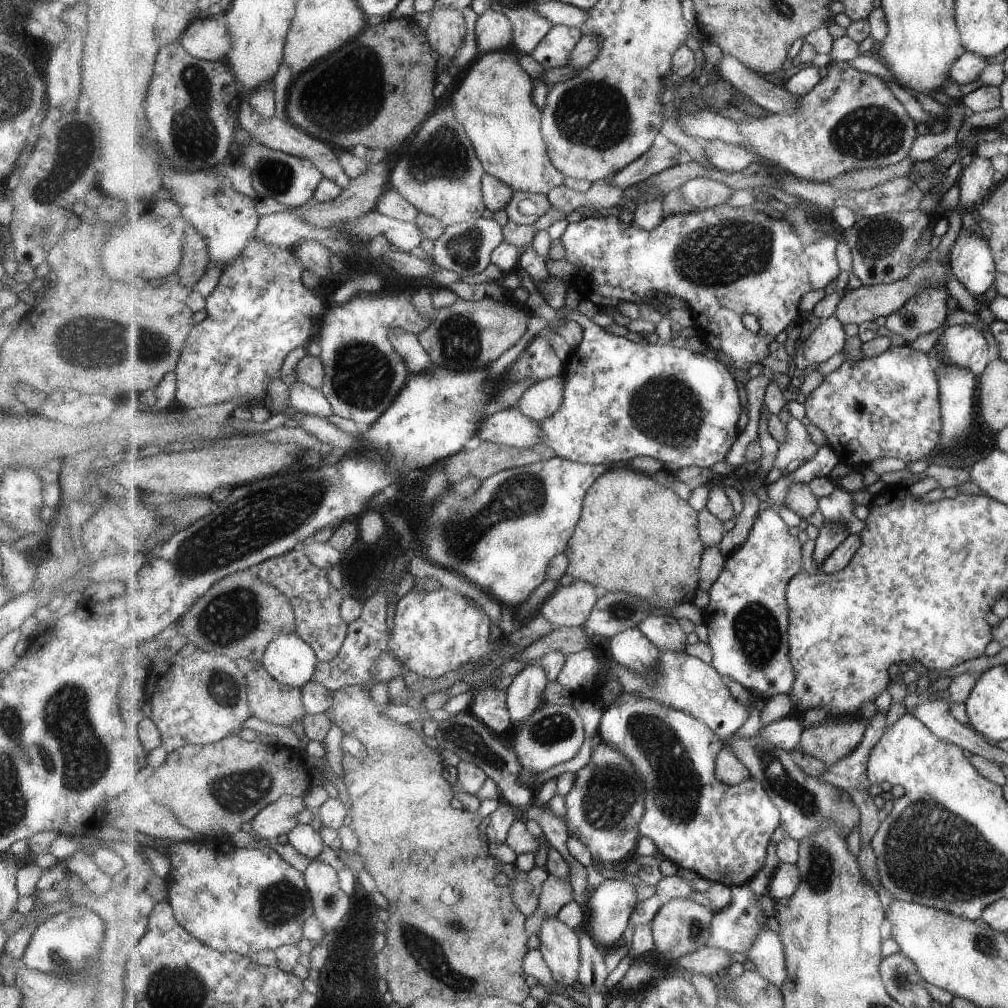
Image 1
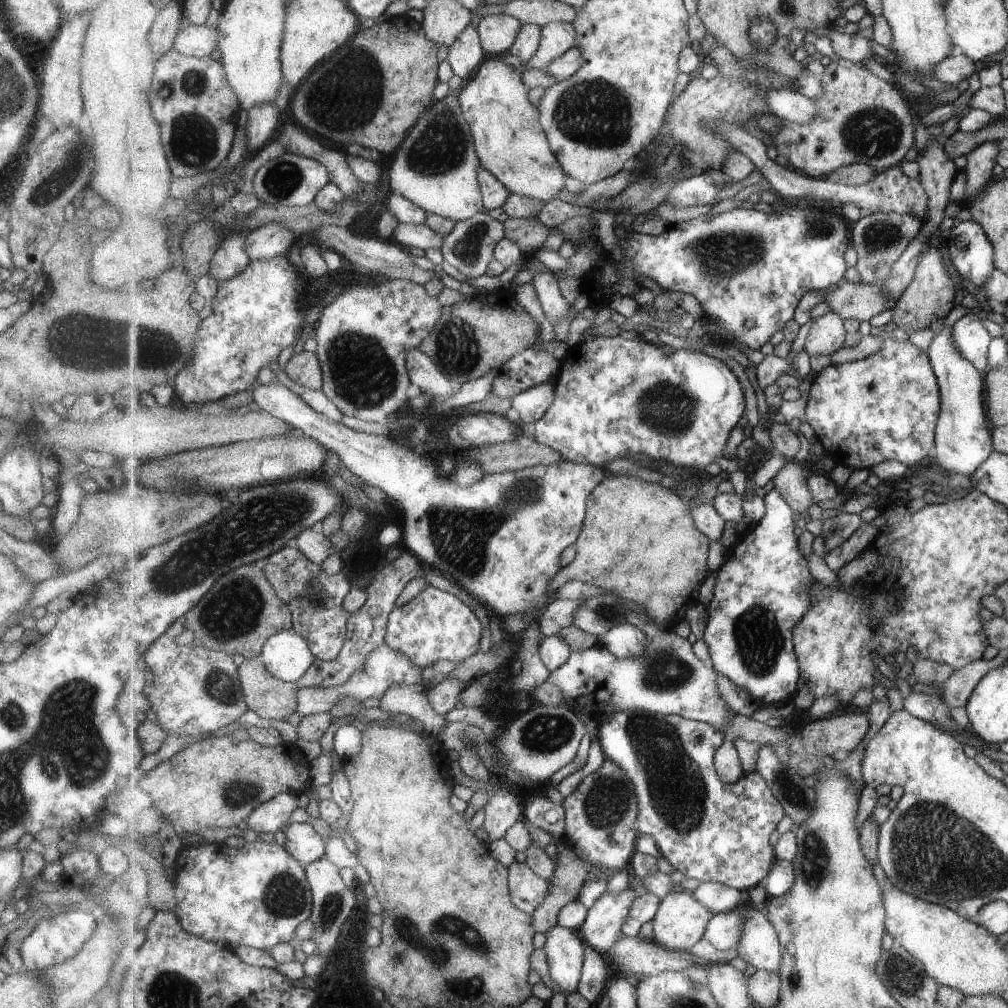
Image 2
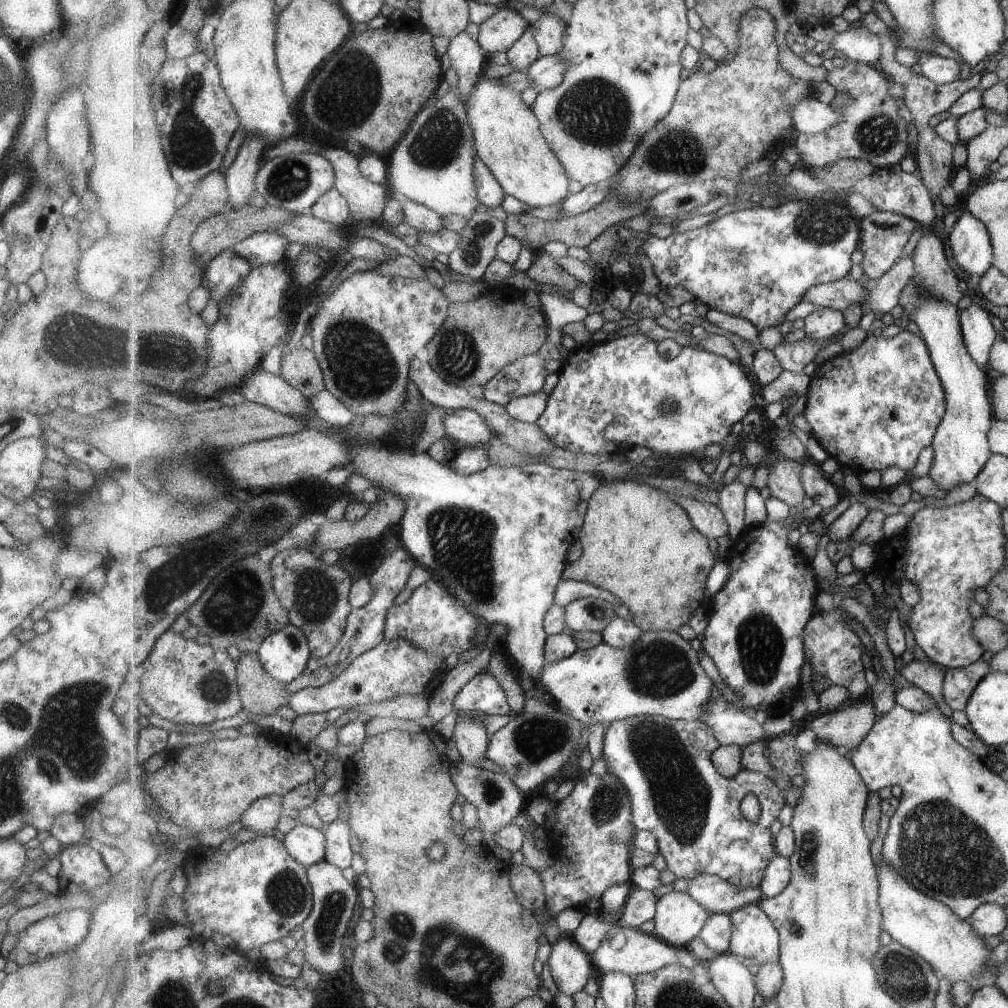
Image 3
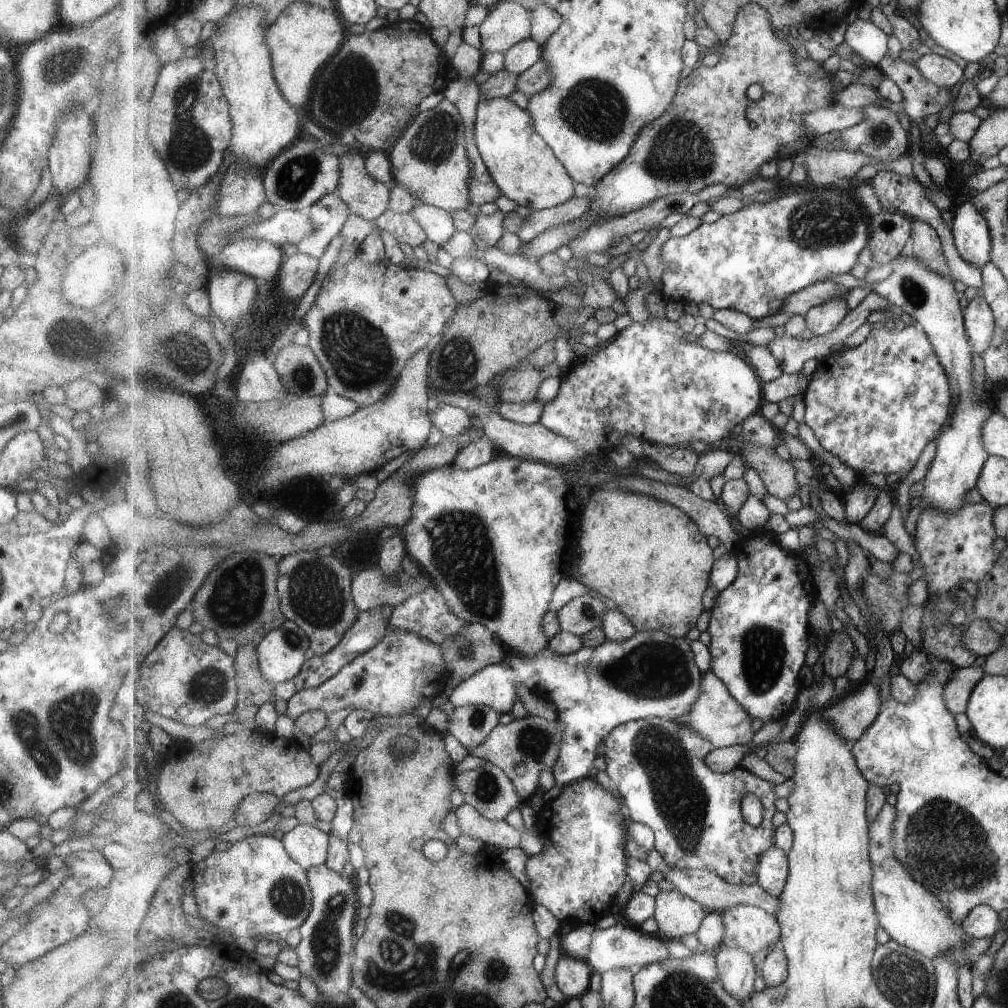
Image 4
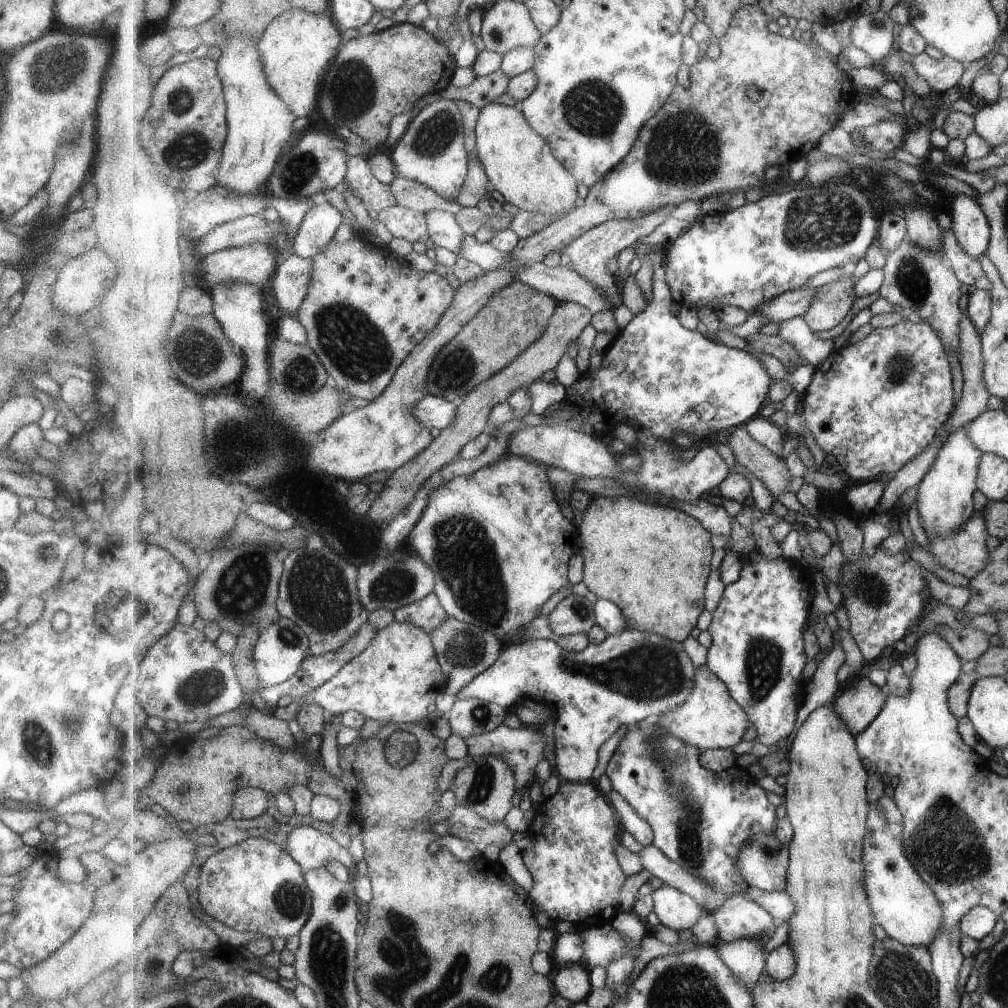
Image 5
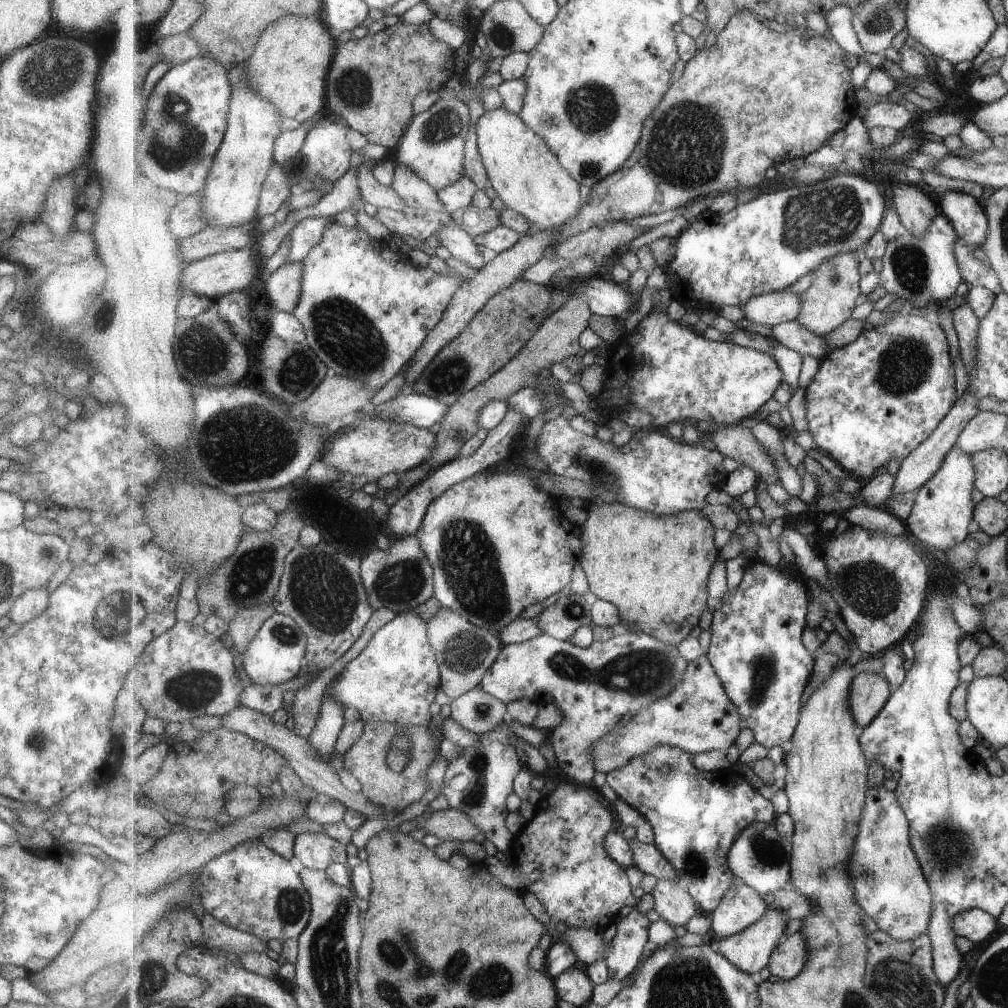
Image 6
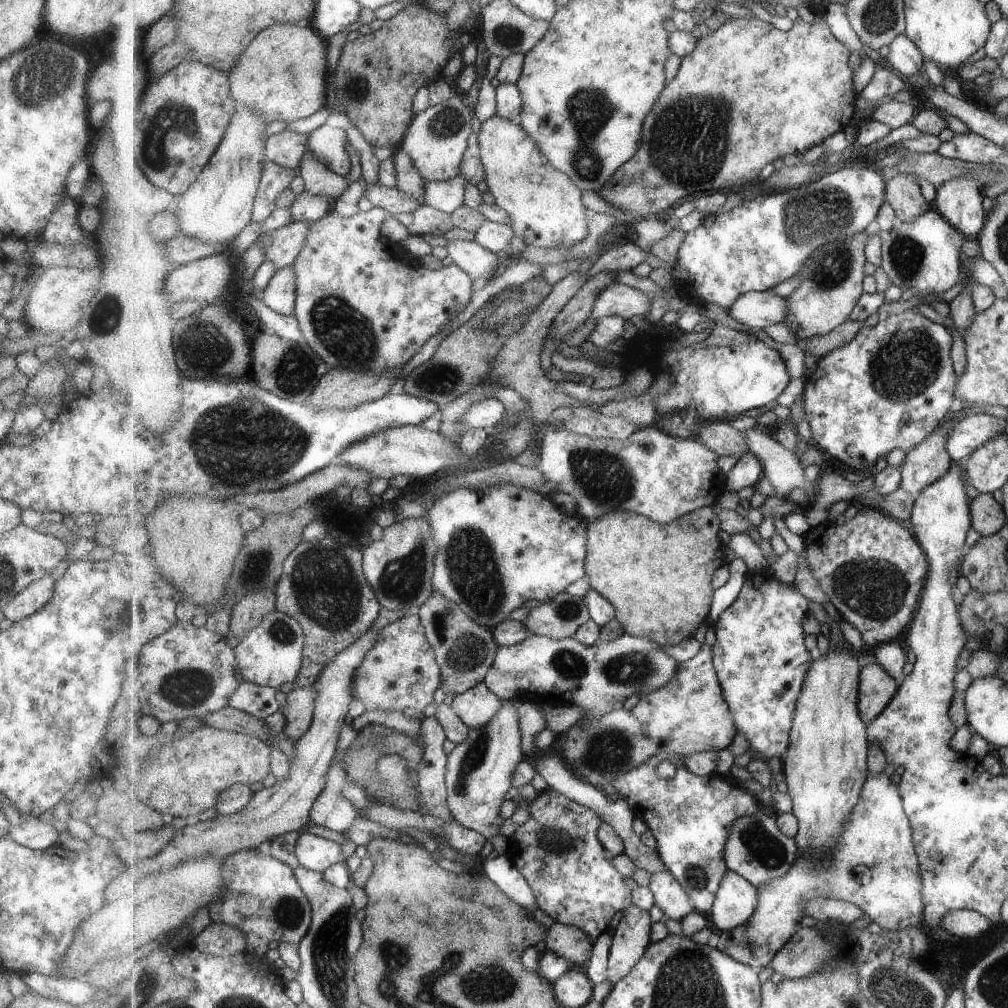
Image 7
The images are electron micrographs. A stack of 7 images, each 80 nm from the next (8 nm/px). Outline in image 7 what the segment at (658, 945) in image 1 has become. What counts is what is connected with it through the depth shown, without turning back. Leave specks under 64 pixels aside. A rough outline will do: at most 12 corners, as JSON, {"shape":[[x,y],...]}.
{"shape":[[652,875],[656,905],[681,922],[696,910],[677,877]]}

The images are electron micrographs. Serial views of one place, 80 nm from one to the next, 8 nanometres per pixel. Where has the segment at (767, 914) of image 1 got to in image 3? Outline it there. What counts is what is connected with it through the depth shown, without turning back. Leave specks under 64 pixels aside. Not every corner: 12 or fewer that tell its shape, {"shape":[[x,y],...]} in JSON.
{"shape":[[712,913],[699,937],[720,955],[730,950],[731,915]]}

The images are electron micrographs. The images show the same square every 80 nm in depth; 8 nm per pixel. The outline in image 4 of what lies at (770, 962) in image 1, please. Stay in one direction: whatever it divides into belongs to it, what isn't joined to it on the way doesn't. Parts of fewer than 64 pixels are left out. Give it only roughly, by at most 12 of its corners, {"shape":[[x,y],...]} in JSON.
{"shape":[[753,905],[721,914],[725,945],[753,954],[781,945],[780,922]]}

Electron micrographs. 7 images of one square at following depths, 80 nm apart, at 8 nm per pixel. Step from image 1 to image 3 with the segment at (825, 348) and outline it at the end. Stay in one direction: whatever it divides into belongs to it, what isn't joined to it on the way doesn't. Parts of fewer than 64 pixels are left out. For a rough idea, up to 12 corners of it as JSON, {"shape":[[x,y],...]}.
{"shape":[[820,307],[805,317],[804,338],[828,345],[849,329],[844,312]]}

